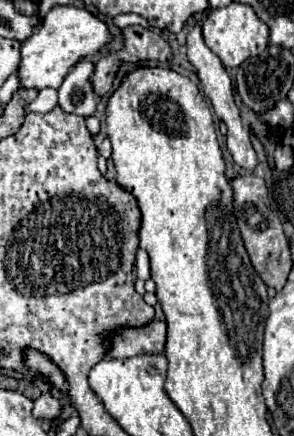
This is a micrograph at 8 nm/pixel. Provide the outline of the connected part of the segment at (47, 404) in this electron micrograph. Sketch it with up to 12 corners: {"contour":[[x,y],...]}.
{"contour":[[48,392],[34,400],[32,414],[60,412],[60,402]]}

